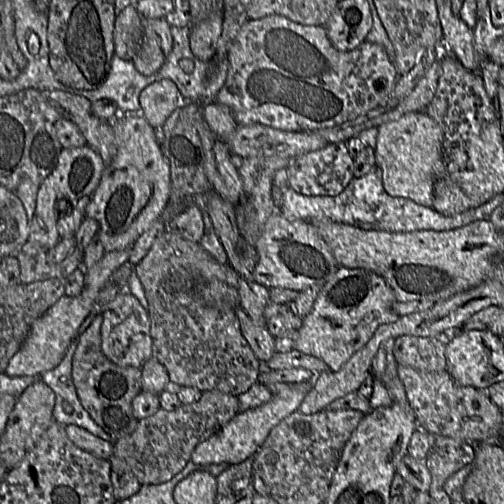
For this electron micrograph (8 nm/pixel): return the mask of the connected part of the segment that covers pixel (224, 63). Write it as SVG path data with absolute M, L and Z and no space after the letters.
M171 27L173 37L172 50L164 65L156 72L162 78L169 79L177 85L186 103L205 104L215 101L217 93L225 83L229 62L227 56L211 61L196 59L190 49L191 27Z

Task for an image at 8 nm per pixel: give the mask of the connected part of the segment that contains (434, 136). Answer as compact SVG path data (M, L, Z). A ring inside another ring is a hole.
M411 111L378 126L374 147L376 165L381 169L385 191L419 205L432 207L434 184L443 171L442 128L425 111Z

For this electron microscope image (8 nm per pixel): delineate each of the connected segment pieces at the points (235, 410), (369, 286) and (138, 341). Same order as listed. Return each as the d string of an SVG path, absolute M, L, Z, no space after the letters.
M218 390L203 392L201 398L194 403L182 405L175 411L160 409L154 415L139 420L132 434L113 442L113 453L109 462L113 470L130 471L142 485L158 485L168 482L191 461L191 455L200 443L219 432L239 413L238 396Z
M339 266L334 276L321 287L312 310L304 318L296 349L322 359L329 370L339 371L371 339L379 326L401 317L394 310L396 302L394 292L378 274Z
M130 292L118 295L102 312L101 349L104 355L120 367L142 368L152 358L150 317L147 309Z

